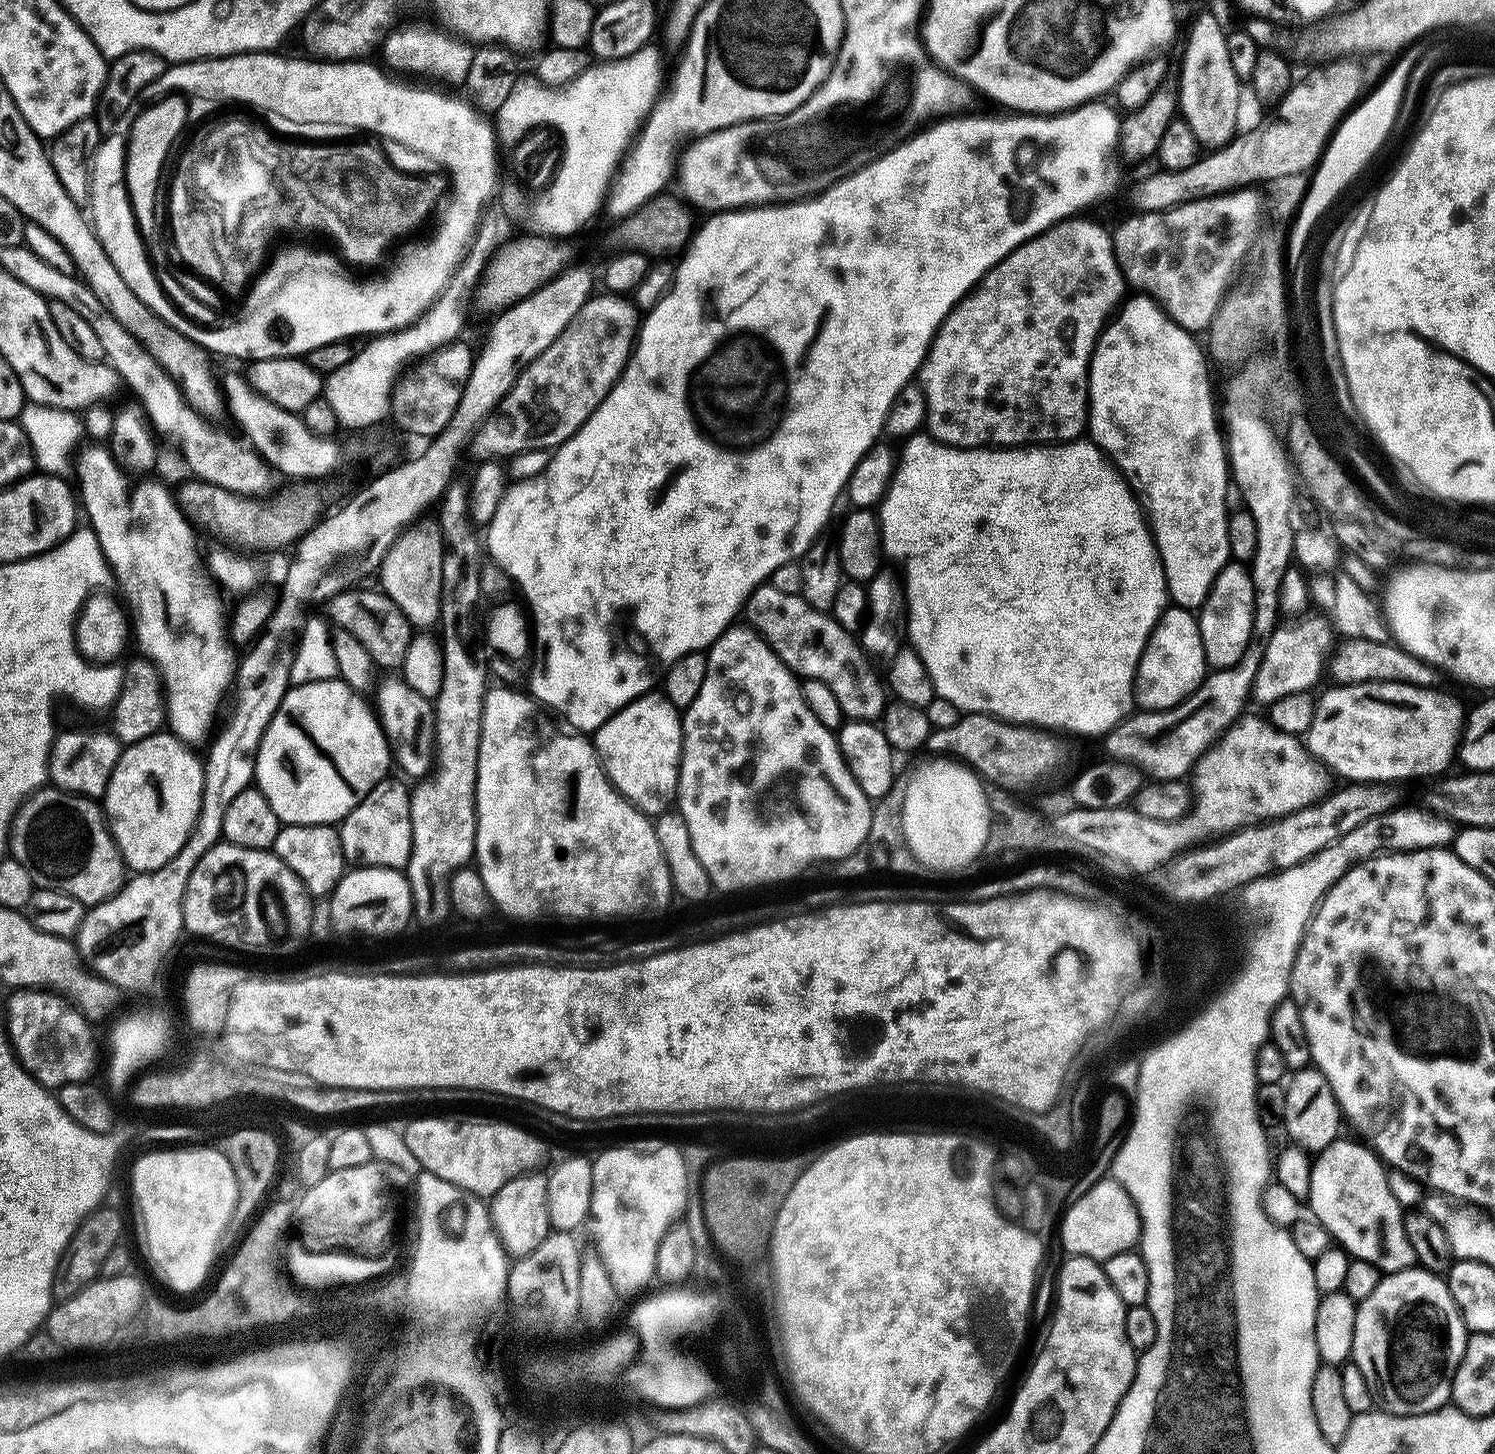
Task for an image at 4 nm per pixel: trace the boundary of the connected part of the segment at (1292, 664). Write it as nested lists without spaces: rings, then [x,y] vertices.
[[[1316,620],[1312,625],[1304,624],[1301,628],[1277,627],[1269,640],[1264,645],[1264,657],[1260,659],[1260,665],[1256,671],[1256,677],[1252,682],[1251,695],[1257,702],[1270,706],[1278,698],[1295,692],[1307,692],[1313,686],[1320,670],[1320,644],[1326,639],[1328,632],[1324,624]]]

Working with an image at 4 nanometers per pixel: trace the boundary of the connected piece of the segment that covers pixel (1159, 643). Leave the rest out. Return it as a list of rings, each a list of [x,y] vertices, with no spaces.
[[[1165,608],[1136,667],[1135,703],[1149,712],[1164,712],[1192,695],[1204,683],[1205,675],[1206,661],[1199,619],[1187,608]]]

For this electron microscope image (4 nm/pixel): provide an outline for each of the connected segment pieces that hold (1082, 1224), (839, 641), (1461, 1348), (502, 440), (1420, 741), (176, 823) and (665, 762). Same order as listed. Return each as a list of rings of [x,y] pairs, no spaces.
[[[1099,1180],[1083,1189],[1068,1205],[1058,1228],[1058,1240],[1060,1236],[1068,1256],[1085,1256],[1103,1262],[1114,1258],[1114,1254],[1133,1251],[1142,1229],[1140,1211],[1137,1210],[1132,1195],[1117,1180]]]
[[[765,582],[752,591],[746,601],[747,623],[764,637],[764,641],[780,655],[780,661],[797,677],[826,682],[838,698],[849,721],[876,722],[884,715],[886,684],[872,669],[873,661],[859,639],[847,632],[827,611],[813,608],[803,595],[782,594]]]
[[[1413,1266],[1401,1272],[1387,1273],[1378,1282],[1378,1290],[1374,1290],[1370,1298],[1359,1301],[1350,1360],[1362,1370],[1373,1397],[1379,1403],[1381,1400],[1387,1411],[1398,1416],[1417,1416],[1436,1412],[1451,1401],[1452,1379],[1458,1370],[1458,1362],[1462,1362],[1469,1335],[1447,1283],[1437,1273]]]
[[[599,294],[593,295],[589,298],[582,310],[578,310],[578,314],[571,320],[566,326],[566,330],[562,330],[562,334],[553,342],[553,344],[546,349],[546,351],[538,357],[538,359],[532,361],[527,368],[521,372],[520,377],[514,382],[514,386],[510,391],[504,395],[503,400],[500,401],[499,408],[480,425],[480,429],[473,433],[470,443],[470,451],[472,450],[472,456],[476,459],[476,462],[488,462],[493,458],[500,458],[496,456],[516,456],[519,452],[536,452],[539,448],[548,448],[547,450],[555,450],[560,447],[561,444],[566,443],[576,431],[583,426],[590,418],[590,414],[594,414],[594,410],[605,400],[610,394],[610,390],[616,384],[616,381],[620,379],[622,373],[624,373],[624,367],[628,365],[628,359],[632,357],[632,349],[636,347],[636,338],[638,335],[638,329],[642,323],[641,313],[636,313],[636,308],[631,304],[631,299],[625,298],[620,294]]]
[[[1369,682],[1367,684],[1346,684],[1328,688],[1316,700],[1314,722],[1306,734],[1306,747],[1312,755],[1324,761],[1338,776],[1345,776],[1348,782],[1401,782],[1412,780],[1415,776],[1436,776],[1451,766],[1457,759],[1458,749],[1462,743],[1462,733],[1466,727],[1466,708],[1463,708],[1452,696],[1444,692],[1431,692],[1428,686],[1401,684],[1399,682]]]
[[[164,730],[138,741],[137,744],[129,744],[121,751],[108,789],[102,797],[102,807],[111,834],[120,848],[120,856],[133,873],[153,872],[166,866],[166,862],[170,862],[170,858],[174,858],[182,850],[188,835],[196,827],[204,793],[204,765],[201,757],[196,757],[192,752],[195,751],[183,740]]]
[[[645,694],[630,701],[594,733],[596,755],[600,757],[604,773],[617,792],[649,818],[673,807],[680,781],[680,747],[683,744],[681,713],[660,694]]]

